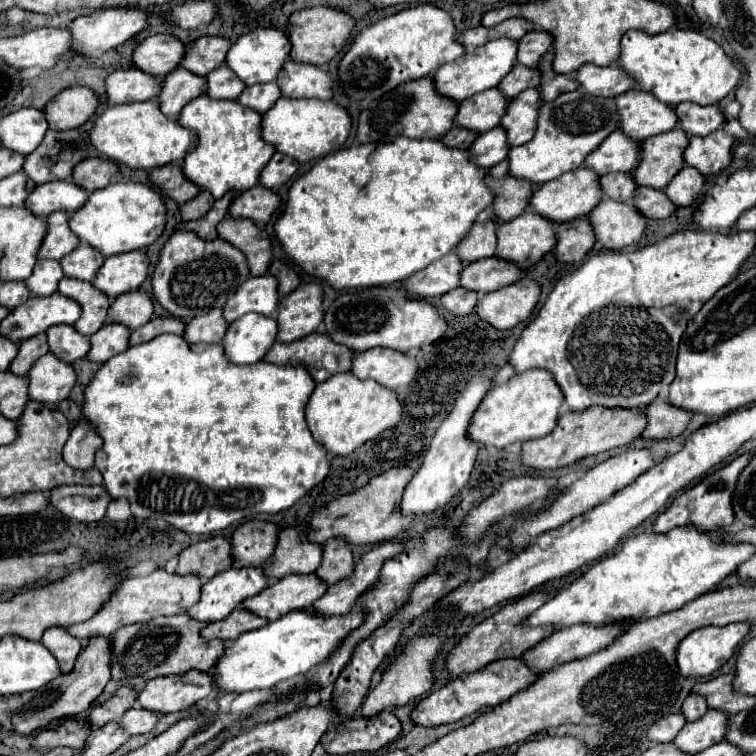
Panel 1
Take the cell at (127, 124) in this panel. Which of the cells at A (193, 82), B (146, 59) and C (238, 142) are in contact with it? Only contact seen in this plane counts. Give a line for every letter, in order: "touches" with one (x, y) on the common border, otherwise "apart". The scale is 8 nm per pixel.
A: touches (162, 111)
B: apart
C: touches (195, 137)

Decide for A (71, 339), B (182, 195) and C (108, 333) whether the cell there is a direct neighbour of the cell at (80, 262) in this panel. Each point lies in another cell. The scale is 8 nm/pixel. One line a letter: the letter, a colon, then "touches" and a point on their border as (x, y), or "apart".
A: apart
B: apart
C: apart

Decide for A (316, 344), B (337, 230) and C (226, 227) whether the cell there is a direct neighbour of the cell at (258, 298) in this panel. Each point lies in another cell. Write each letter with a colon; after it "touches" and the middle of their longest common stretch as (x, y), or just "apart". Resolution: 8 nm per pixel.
A: apart
B: apart
C: touches (259, 275)

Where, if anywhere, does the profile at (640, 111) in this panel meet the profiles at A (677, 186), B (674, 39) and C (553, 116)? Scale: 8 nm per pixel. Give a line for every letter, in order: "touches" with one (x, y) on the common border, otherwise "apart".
A: apart
B: touches (655, 96)
C: touches (618, 112)

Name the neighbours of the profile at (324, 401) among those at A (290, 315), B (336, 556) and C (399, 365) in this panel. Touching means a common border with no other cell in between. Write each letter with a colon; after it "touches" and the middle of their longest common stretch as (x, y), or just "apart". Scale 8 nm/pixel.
A: apart
B: apart
C: touches (373, 380)

